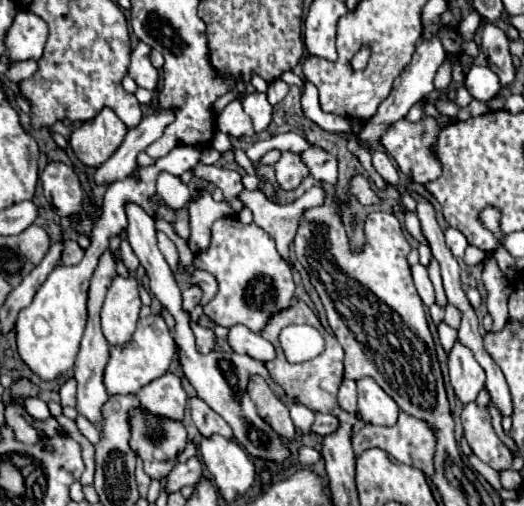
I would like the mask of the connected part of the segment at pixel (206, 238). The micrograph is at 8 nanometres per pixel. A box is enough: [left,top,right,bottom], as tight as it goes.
[188,191,236,255]

